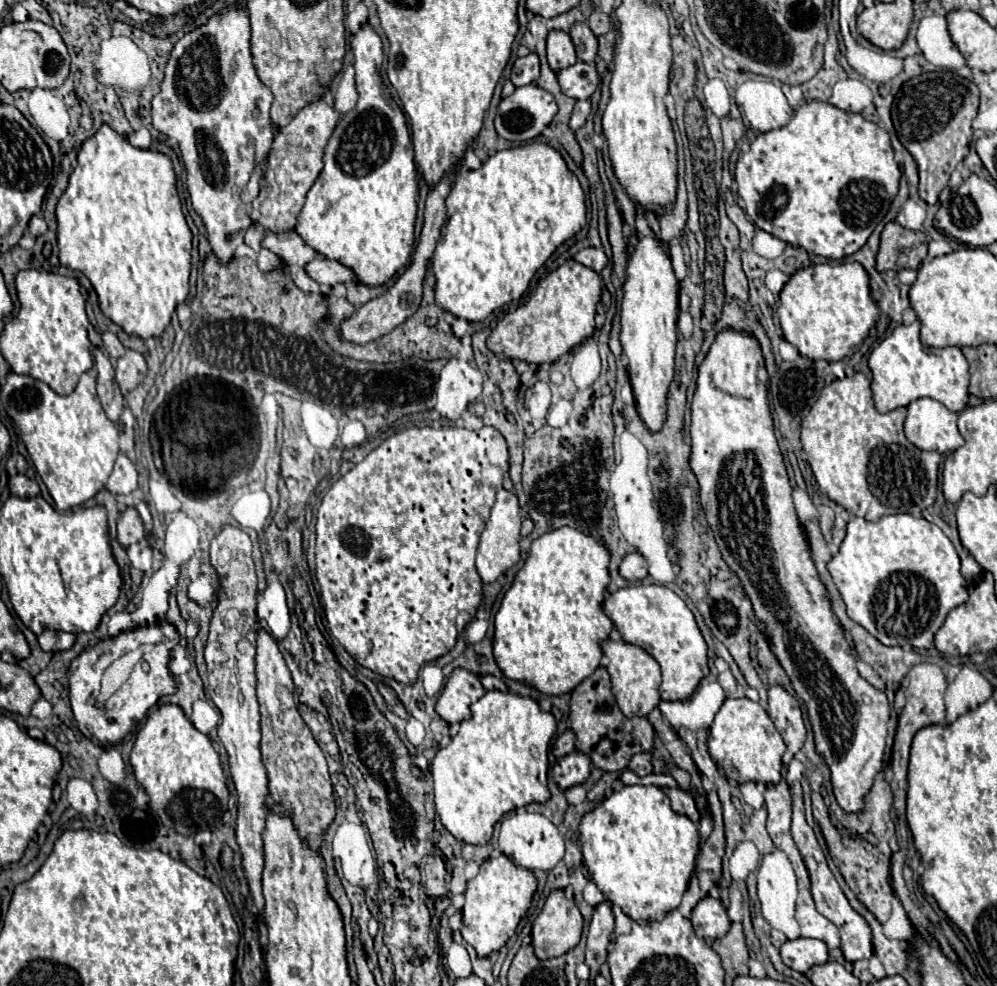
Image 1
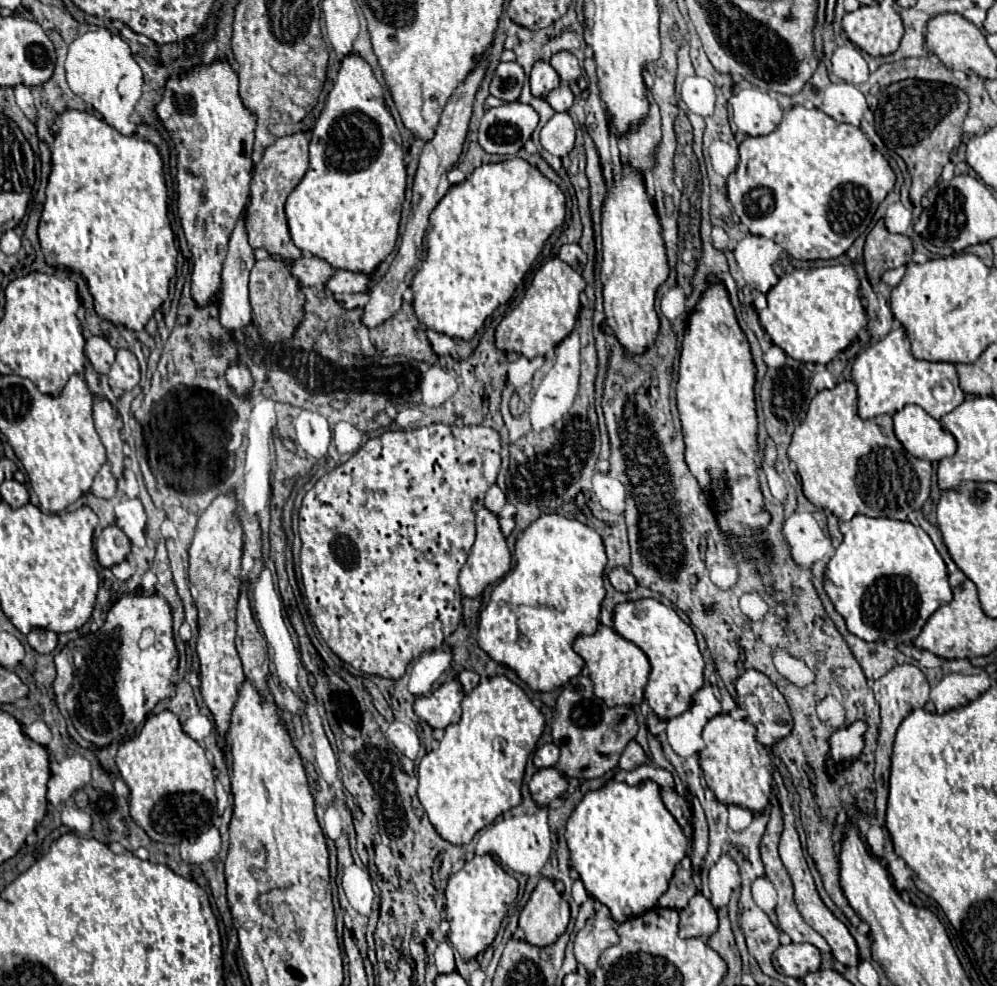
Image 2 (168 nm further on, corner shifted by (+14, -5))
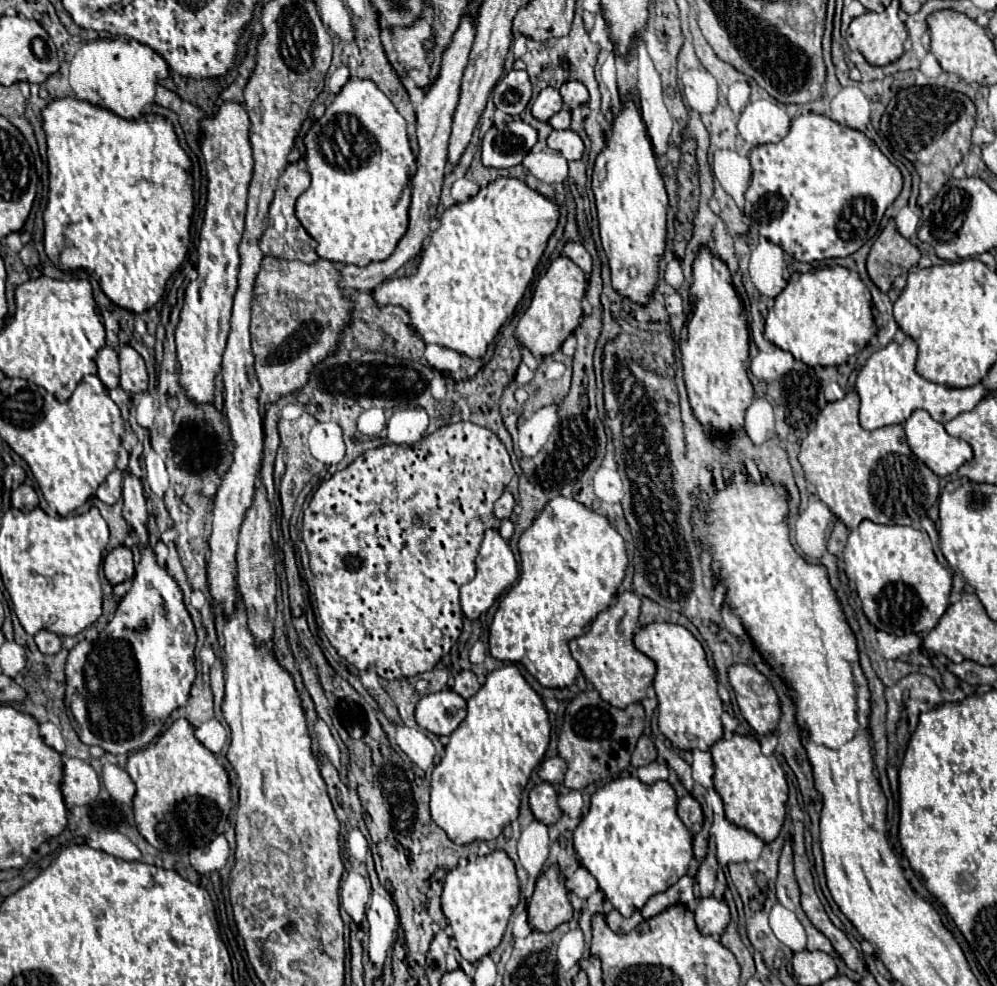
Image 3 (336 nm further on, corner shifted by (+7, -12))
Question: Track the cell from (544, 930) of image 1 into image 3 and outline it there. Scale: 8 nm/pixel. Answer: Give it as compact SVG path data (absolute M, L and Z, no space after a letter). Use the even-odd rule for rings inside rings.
M551 865L539 875L527 911L531 927L545 933L573 917L573 907L565 889L565 875L559 871L559 865Z

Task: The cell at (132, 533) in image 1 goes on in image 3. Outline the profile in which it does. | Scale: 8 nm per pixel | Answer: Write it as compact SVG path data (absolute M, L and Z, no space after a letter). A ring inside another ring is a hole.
M117 547L105 557L105 577L111 585L119 585L131 579L135 573L133 553L127 547Z

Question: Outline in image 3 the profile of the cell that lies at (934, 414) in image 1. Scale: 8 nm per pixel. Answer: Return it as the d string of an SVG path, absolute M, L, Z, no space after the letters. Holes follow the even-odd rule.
M917 409L907 421L905 421L905 433L907 433L907 443L911 447L911 451L939 477L945 475L953 475L957 473L957 469L973 459L973 451L971 445L965 443L963 439L951 437L945 427L941 423L937 423L935 419L931 419L931 415L923 409Z

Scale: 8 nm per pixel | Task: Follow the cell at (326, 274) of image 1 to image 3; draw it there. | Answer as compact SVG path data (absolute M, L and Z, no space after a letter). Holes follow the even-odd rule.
M501 177L483 187L477 197L449 207L441 215L441 227L431 233L421 253L417 271L411 277L385 281L373 291L373 297L381 305L403 307L411 317L413 329L423 337L425 343L437 343L471 359L479 359L487 353L489 343L521 301L529 281L533 279L535 265L547 247L547 239L557 227L557 221L557 205L541 197L541 193L529 189L523 181Z

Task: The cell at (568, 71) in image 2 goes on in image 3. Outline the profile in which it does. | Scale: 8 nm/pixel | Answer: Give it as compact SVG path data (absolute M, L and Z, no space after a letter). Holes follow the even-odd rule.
M567 81L561 89L561 99L563 99L563 105L567 105L569 109L575 109L575 107L581 107L589 101L589 93L587 89L579 83L579 81Z

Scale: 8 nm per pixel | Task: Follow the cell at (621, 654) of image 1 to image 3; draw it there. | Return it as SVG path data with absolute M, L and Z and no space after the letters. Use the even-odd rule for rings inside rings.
M621 593L605 613L599 613L595 617L591 629L585 635L569 641L571 655L579 663L585 679L607 703L619 709L625 709L631 703L641 703L657 671L655 663L633 645L633 635L639 621L639 605L641 601L635 593Z

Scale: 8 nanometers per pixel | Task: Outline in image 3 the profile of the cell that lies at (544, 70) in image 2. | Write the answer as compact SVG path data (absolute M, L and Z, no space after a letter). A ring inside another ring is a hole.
M543 89L539 93L539 97L535 99L535 103L531 107L531 113L539 121L549 121L561 109L563 109L563 101L561 101L559 91L557 89Z

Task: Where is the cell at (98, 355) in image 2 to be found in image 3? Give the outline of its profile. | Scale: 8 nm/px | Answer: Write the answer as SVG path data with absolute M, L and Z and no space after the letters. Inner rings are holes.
M103 347L97 355L99 379L107 389L115 389L119 385L119 357L111 347Z

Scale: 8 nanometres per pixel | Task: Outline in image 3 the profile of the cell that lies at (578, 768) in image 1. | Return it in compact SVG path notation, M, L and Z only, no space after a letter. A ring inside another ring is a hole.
M539 783L529 791L529 807L537 821L545 825L553 825L561 817L561 809L555 799L557 799L557 791L549 783Z

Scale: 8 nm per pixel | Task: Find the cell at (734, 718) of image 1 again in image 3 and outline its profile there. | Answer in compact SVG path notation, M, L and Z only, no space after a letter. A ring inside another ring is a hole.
M733 735L731 739L721 739L711 747L715 765L715 791L723 799L727 819L751 833L755 833L763 843L777 839L785 823L785 803L789 797L785 773L775 757L765 757L757 739L743 735Z

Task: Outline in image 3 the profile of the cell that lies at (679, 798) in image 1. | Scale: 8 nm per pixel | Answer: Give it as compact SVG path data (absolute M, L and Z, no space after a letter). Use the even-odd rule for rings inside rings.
M671 771L671 775L669 775L669 783L675 787L675 791L677 791L677 795L679 795L677 813L679 813L681 821L687 825L687 829L695 835L697 831L701 830L704 824L702 806L694 797L691 797L691 793L679 783L675 771Z

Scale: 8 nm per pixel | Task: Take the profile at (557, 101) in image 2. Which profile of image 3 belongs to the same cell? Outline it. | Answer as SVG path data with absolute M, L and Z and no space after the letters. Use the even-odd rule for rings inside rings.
M561 109L561 113L557 113L557 115L553 115L553 117L549 119L549 125L551 125L553 129L557 129L557 131L569 129L569 123L571 123L571 113L569 113L569 109Z

